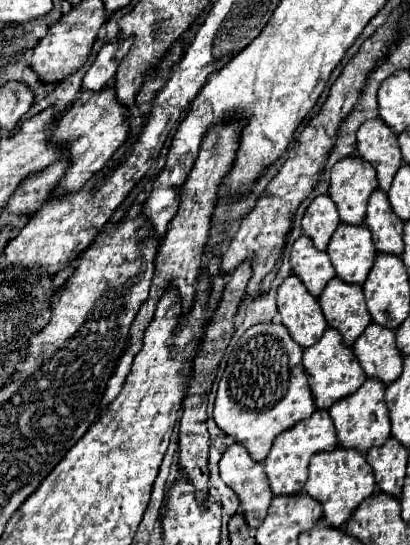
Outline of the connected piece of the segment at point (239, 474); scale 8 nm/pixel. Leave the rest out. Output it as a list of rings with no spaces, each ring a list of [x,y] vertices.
[[[232,443],[220,459],[220,477],[242,501],[242,513],[250,527],[258,527],[274,497],[262,463],[254,461],[240,443]]]

